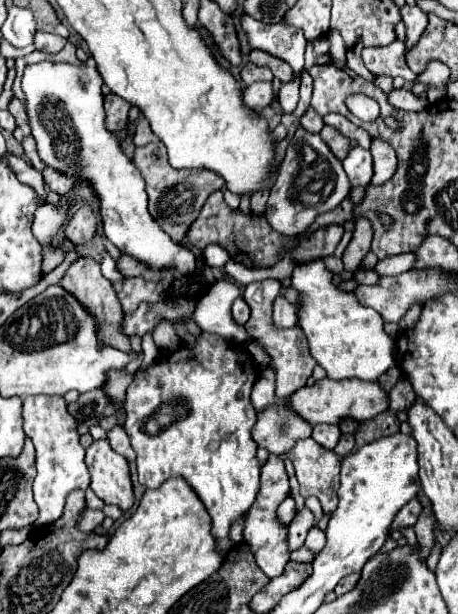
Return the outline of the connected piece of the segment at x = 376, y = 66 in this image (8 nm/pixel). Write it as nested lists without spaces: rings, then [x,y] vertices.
[[[398,39],[386,47],[364,47],[362,59],[368,71],[372,71],[374,75],[404,77],[412,85],[416,81],[416,73],[410,71],[404,59],[404,43]]]

